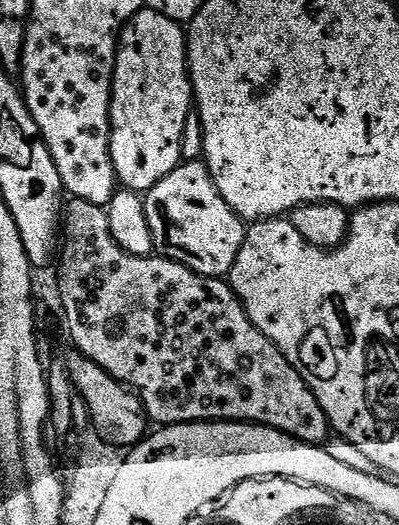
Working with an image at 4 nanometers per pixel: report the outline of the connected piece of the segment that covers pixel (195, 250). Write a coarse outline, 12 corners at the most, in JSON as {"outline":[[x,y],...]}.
{"outline":[[179,168],[152,191],[166,238],[204,278],[235,269],[248,238],[209,177]]}

